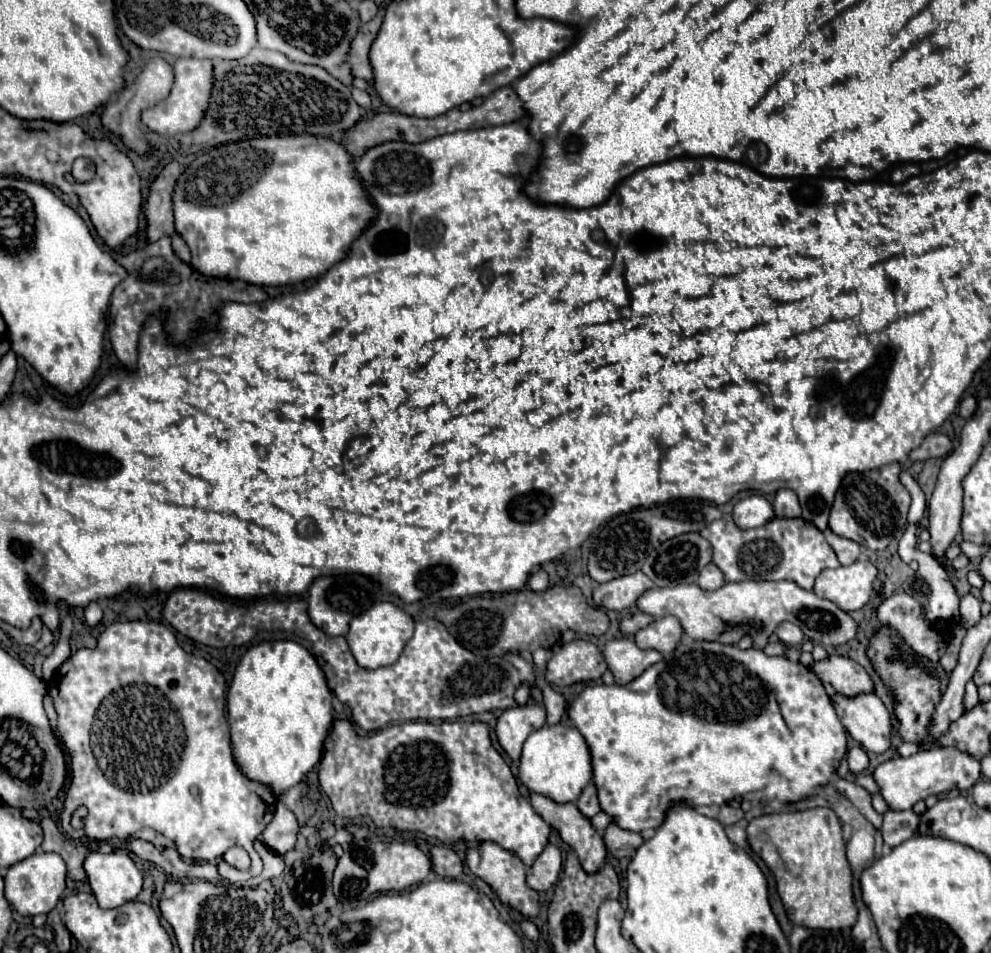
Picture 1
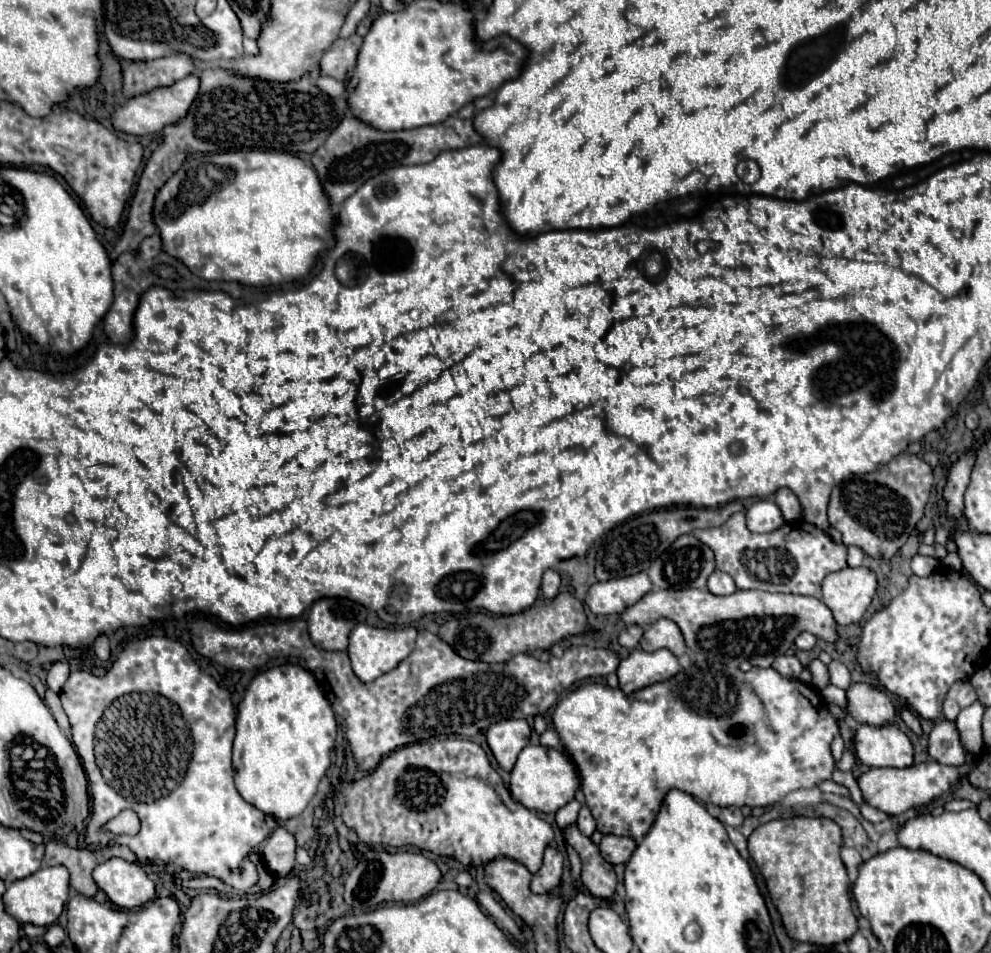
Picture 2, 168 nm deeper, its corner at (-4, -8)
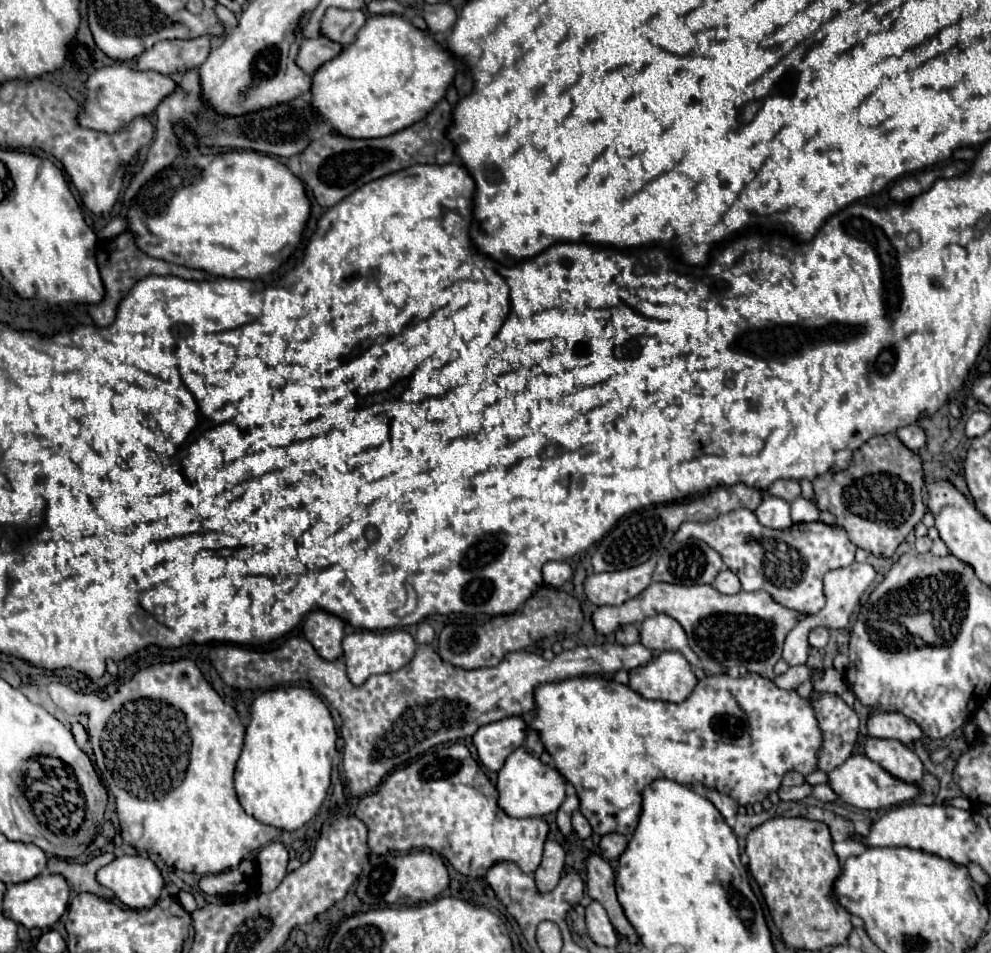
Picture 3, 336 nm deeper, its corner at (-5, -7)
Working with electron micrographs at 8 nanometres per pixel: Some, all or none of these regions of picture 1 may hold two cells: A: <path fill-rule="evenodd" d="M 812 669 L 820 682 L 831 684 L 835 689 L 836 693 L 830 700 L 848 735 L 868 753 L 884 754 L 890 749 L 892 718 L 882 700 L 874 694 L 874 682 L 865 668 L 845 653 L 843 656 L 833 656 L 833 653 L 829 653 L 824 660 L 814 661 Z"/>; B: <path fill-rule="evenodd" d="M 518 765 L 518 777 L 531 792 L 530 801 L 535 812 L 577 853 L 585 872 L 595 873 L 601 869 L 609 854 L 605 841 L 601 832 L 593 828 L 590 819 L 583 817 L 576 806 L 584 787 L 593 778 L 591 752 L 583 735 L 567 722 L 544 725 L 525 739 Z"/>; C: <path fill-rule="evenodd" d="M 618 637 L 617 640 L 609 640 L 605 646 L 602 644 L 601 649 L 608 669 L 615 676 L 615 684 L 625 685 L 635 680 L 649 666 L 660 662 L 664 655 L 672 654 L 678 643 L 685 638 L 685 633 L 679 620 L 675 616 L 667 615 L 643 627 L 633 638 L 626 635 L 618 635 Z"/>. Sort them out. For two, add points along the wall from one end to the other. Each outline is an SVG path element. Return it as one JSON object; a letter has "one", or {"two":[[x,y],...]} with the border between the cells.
{"A":{"two":[[873,692],[861,692],[854,696],[836,693]]},"B":{"two":[[531,792],[541,793],[559,803],[569,801],[575,803]]},"C":{"two":[[633,638],[639,647],[643,649],[656,649],[663,655]]}}

